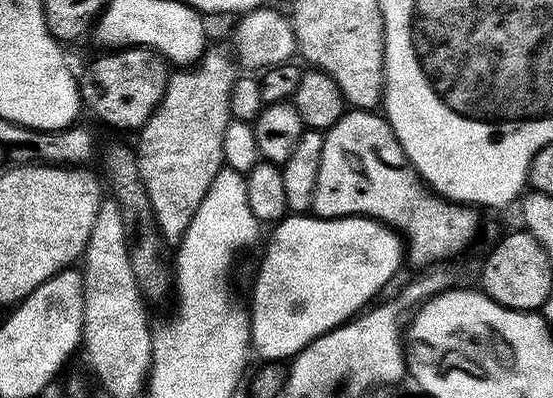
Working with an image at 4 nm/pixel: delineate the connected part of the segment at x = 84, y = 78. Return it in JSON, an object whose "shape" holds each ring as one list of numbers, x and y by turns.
{"shape":[[128,46,102,53,80,74,78,93,82,96,82,105,100,121,118,130,141,131,166,91,168,62,157,51,146,46]]}

